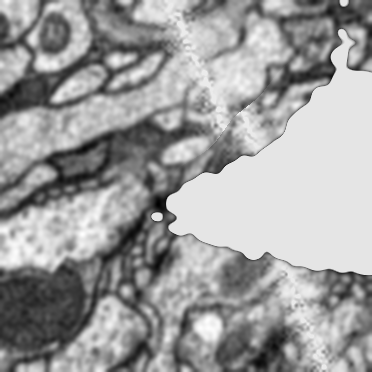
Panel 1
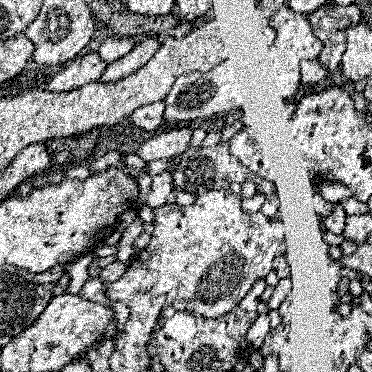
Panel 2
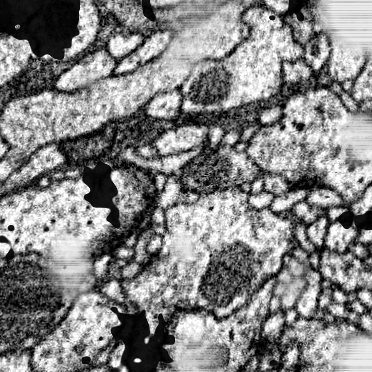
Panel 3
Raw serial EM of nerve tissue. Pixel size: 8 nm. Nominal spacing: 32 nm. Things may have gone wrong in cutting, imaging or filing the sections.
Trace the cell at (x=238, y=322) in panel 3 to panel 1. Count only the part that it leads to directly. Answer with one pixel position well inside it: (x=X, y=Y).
(x=223, y=340)

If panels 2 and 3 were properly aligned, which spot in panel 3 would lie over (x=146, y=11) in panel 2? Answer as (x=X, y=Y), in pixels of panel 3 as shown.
(x=158, y=4)

